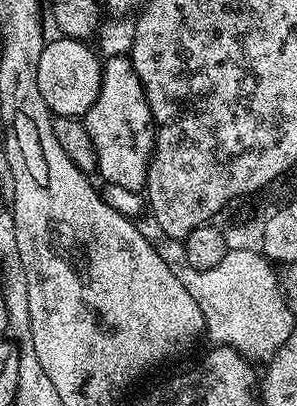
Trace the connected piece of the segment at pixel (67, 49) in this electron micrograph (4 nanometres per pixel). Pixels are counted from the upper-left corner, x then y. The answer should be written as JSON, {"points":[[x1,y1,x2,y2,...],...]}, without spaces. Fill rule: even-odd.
{"points":[[64,37,50,38,39,57,37,80,39,93,47,101,54,116,66,119,83,117,95,105,101,88,101,68,103,59,96,50,89,48,88,42]]}

